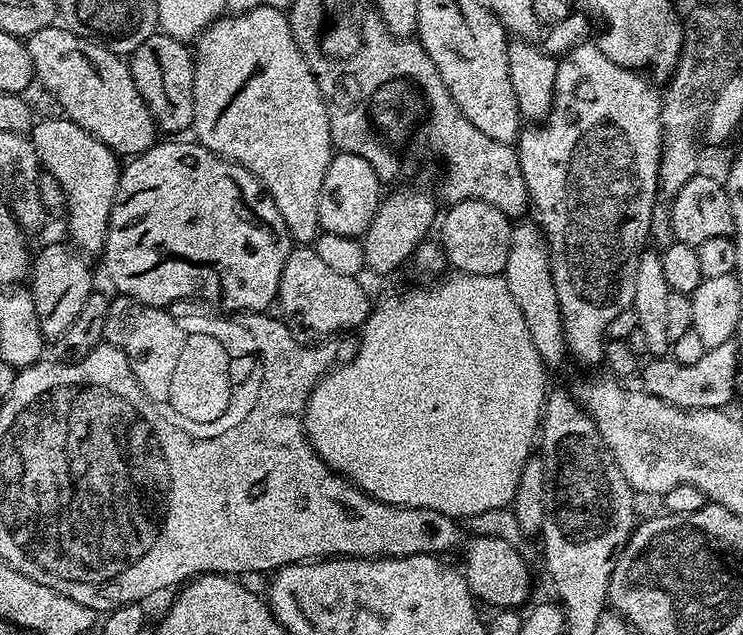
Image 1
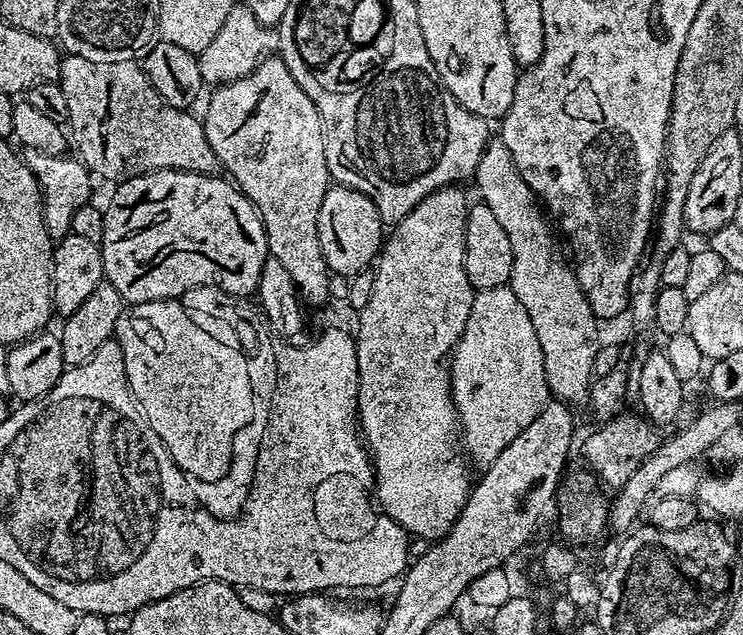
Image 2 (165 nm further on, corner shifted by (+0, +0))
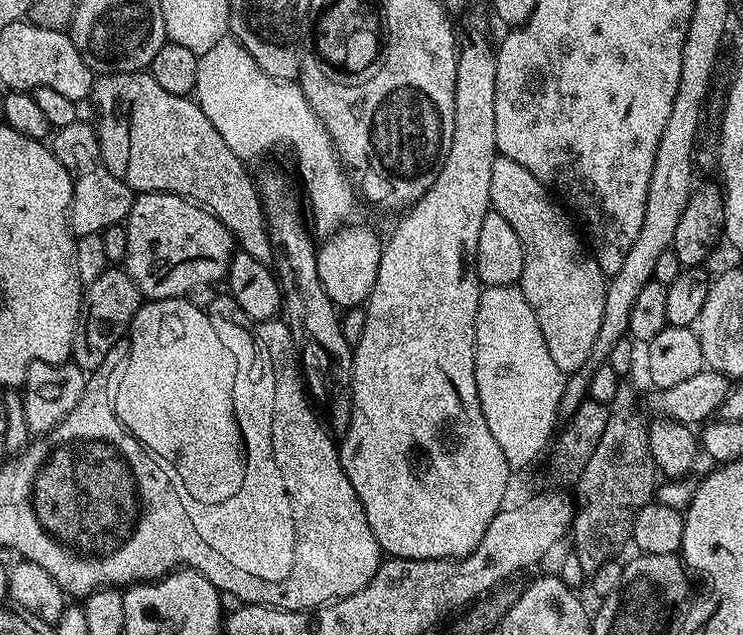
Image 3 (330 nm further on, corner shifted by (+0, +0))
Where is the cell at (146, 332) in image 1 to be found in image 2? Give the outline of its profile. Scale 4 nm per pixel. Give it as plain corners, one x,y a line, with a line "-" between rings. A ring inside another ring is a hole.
155,300
125,307
116,323
114,339
122,346
122,358
126,358
126,378
128,389
132,392
132,399
144,413
150,430
154,430
154,434
158,434
161,442
168,447
168,456
171,460
180,460
180,464
184,464
188,472
196,472
196,476
204,476
204,480
212,480
212,476
220,476
220,472
224,472
224,460
228,460
228,440
233,440
235,432
240,429
240,424
244,424
245,418
248,417
248,376
244,376
246,356
243,351
225,346
224,343
210,338
210,334
206,334
206,330
202,330
198,322
191,320
187,309
176,300

